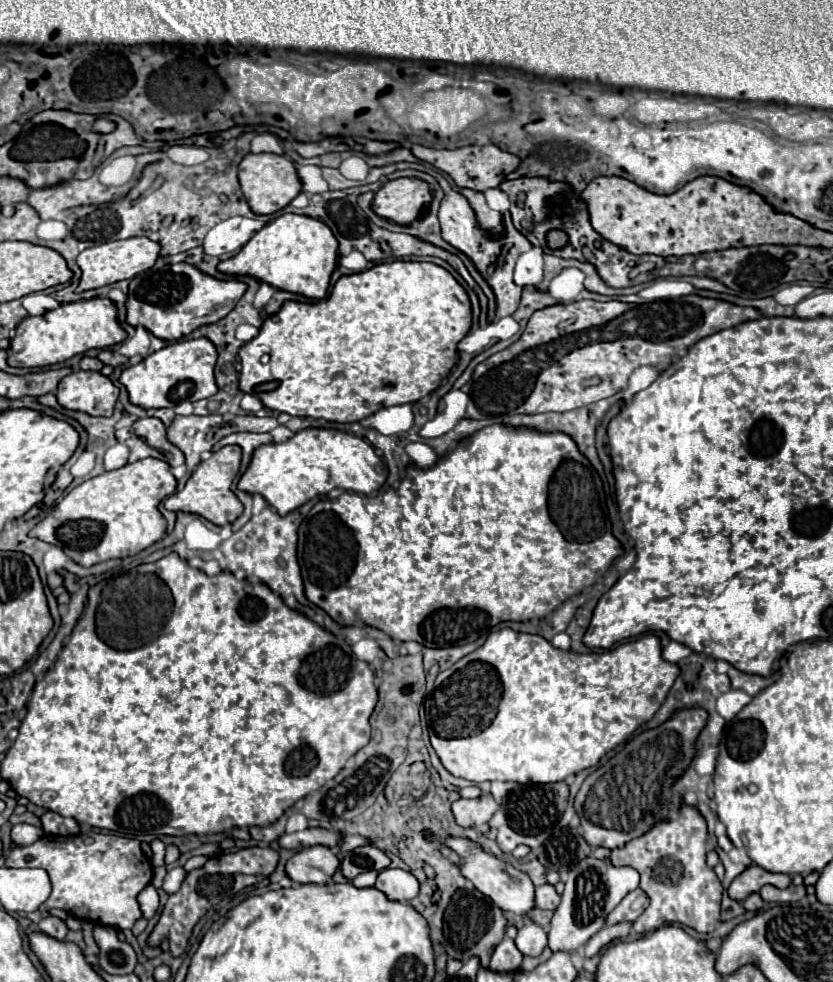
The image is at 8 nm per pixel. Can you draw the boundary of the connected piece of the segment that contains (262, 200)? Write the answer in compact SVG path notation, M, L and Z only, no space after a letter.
M248 153L242 163L240 163L240 185L242 193L250 205L250 209L256 215L272 215L280 209L284 209L300 191L302 191L302 181L296 173L294 163L284 157L284 155L274 155L274 153Z

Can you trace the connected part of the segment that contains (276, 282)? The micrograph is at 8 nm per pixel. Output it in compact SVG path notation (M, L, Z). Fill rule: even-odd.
M286 213L264 225L234 257L220 261L218 271L224 275L248 275L276 289L324 299L328 295L332 271L338 265L338 241L330 227L306 215Z

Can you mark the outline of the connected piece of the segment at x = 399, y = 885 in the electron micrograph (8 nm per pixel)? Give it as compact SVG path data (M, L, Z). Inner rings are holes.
M384 869L378 875L376 889L380 889L390 901L402 901L408 903L420 893L418 879L404 871L404 869Z

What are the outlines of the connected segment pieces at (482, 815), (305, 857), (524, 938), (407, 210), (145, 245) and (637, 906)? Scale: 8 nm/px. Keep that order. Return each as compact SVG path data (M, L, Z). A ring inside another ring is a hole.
M482 795L478 799L458 799L452 803L452 813L456 817L456 823L464 829L486 825L496 811L498 803L490 795Z
M314 845L298 851L288 863L286 873L296 883L316 883L324 885L338 871L340 861L332 849L324 845Z
M528 923L522 929L518 929L516 947L520 949L522 955L538 957L544 951L546 945L548 945L548 937L546 937L546 931L540 925Z
M394 179L382 185L376 193L372 209L376 215L394 221L398 225L410 225L424 213L424 203L430 203L432 195L428 183L422 179Z
M130 237L124 241L110 241L96 247L90 247L78 255L78 267L82 271L82 279L78 291L90 291L104 285L112 285L122 279L132 279L134 275L148 271L160 255L160 245L150 241L148 237Z
M634 889L618 903L616 909L608 913L606 925L618 925L622 921L636 921L646 907L648 907L648 895L642 889Z

